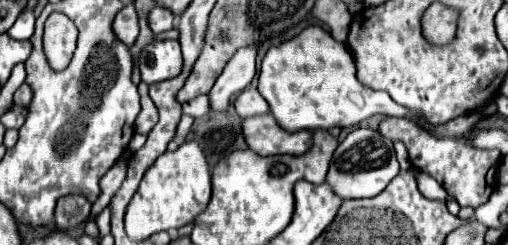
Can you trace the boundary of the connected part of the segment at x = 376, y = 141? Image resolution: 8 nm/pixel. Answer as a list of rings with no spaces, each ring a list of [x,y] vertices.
[[[359,127],[351,131],[345,137],[345,141],[335,149],[325,183],[329,183],[333,193],[339,195],[341,199],[363,199],[381,193],[397,173],[399,163],[395,157],[393,143],[373,129]]]

